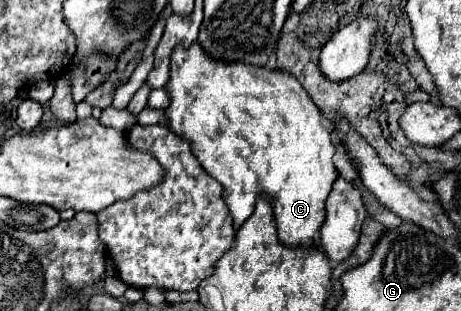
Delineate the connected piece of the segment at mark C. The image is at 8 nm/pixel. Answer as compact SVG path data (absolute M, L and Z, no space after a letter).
M195 41L191 43L189 47L185 47L183 43L179 43L173 53L171 53L171 75L169 75L169 81L165 85L165 91L169 95L169 105L165 107L165 117L167 117L167 125L177 133L181 135L183 139L189 141L191 145L191 151L193 155L197 157L197 161L201 163L201 167L211 175L215 177L221 185L223 185L223 195L225 195L225 201L231 209L231 215L233 215L233 223L235 223L235 229L239 229L239 225L253 213L253 207L255 207L255 199L261 191L269 193L275 201L273 201L273 217L275 217L275 225L277 225L277 233L279 233L279 239L281 243L287 243L287 245L311 245L317 237L317 231L323 223L323 211L325 211L325 199L331 191L331 185L337 177L337 169L333 165L333 153L335 153L335 147L331 143L331 131L323 125L323 117L321 117L321 111L315 107L315 103L311 103L311 97L303 91L301 83L287 71L281 71L281 69L267 69L267 67L257 67L257 65L247 65L243 61L237 61L237 63L229 63L229 61L223 61L223 59L215 59L211 55L207 55L207 51L203 51L203 47Z

